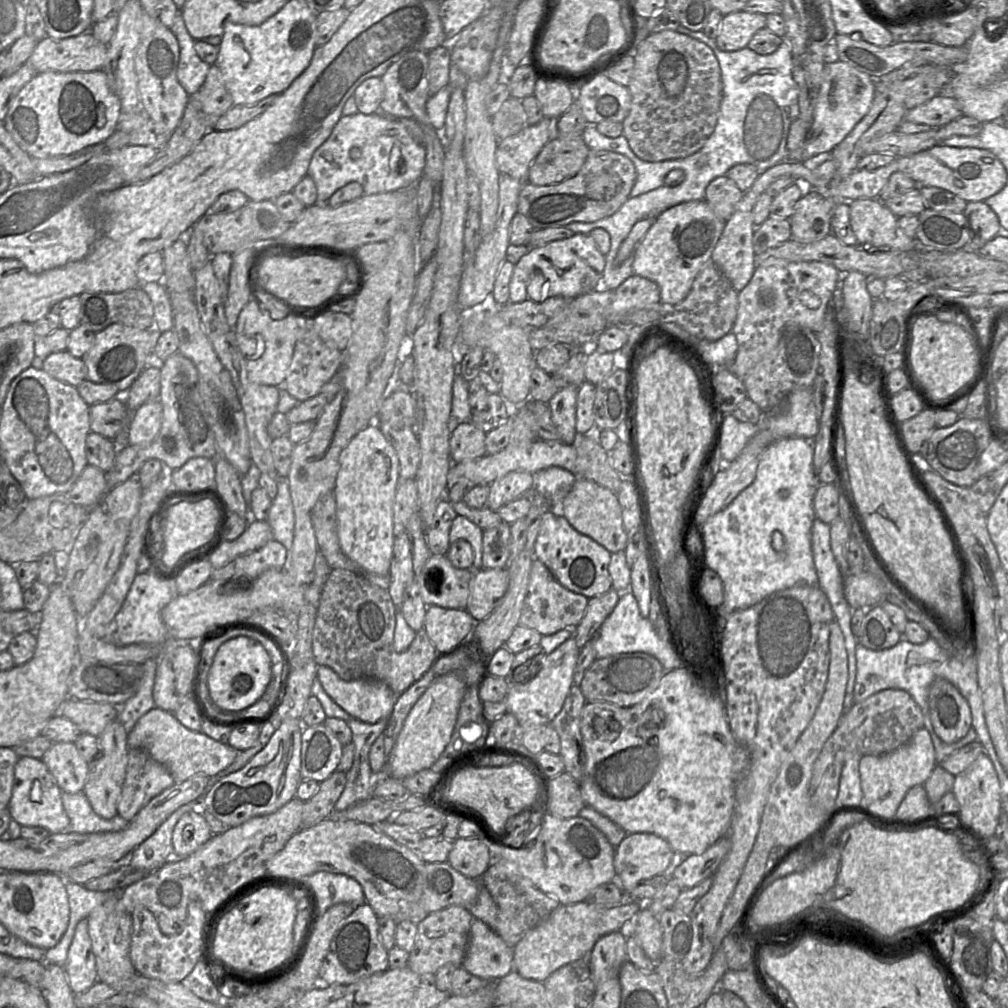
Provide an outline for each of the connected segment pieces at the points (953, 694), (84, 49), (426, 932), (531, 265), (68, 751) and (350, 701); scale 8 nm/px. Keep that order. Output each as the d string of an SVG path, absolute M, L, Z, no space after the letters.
M936 678L929 687L929 709L936 735L945 743L958 742L972 727L971 709L947 679Z
M90 31L74 37L53 39L45 37L38 41L27 62L37 73L44 72L91 72L102 70L108 46L94 38Z
M457 905L428 914L417 923L415 943L409 953L407 966L420 976L436 974L440 967L448 963L461 966L466 955L473 919L469 909Z
M575 234L570 238L554 241L543 247L531 248L515 265L510 281L509 302L530 301L527 296L529 280L535 270L540 270L549 283L548 297L576 298L600 287L605 267L603 255L589 235Z
M54 742L41 760L65 793L83 792L90 763L78 752L75 743Z
M324 665L317 667L317 678L342 709L353 718L369 724L389 718L399 696L380 680L360 678L346 681Z

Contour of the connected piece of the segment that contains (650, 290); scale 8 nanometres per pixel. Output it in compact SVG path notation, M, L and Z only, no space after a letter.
M634 274L613 291L611 308L615 313L629 313L660 302L659 286L650 279Z

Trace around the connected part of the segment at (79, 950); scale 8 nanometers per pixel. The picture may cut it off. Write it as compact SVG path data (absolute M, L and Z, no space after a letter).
M87 918L76 925L64 970L74 994L84 993L98 981Z

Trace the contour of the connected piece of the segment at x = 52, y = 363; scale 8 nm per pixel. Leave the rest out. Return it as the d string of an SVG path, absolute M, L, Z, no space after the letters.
M67 350L51 352L43 361L42 369L53 378L74 387L87 378L84 360L72 356Z

